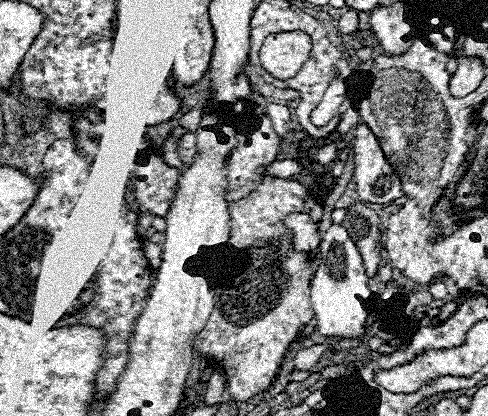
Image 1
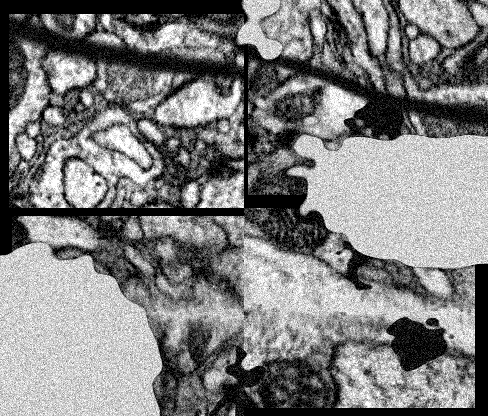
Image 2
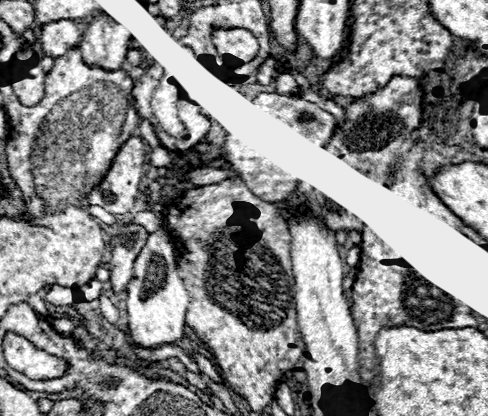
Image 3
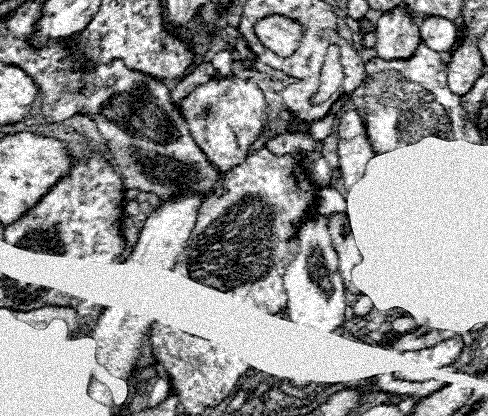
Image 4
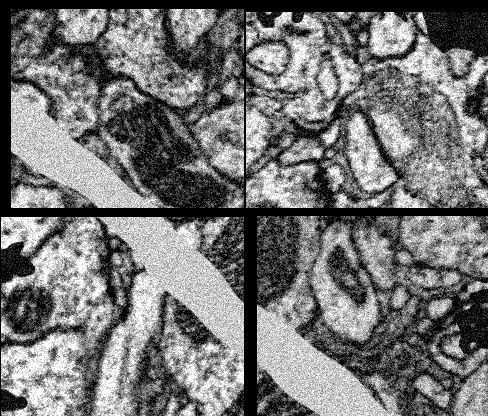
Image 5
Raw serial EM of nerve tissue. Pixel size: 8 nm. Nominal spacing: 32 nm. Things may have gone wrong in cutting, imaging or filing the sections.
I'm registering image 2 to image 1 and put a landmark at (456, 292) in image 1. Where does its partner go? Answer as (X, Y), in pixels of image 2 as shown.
(320, 7)

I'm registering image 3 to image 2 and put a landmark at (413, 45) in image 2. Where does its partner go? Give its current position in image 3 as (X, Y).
(57, 407)

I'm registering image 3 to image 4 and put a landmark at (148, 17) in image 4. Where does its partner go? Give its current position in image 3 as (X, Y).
(363, 37)

